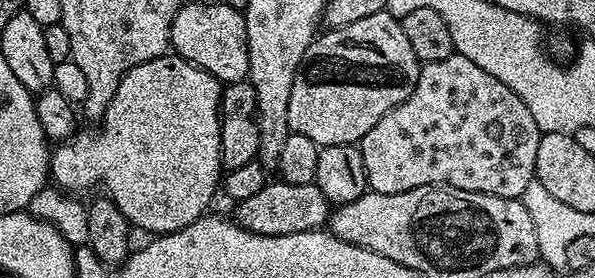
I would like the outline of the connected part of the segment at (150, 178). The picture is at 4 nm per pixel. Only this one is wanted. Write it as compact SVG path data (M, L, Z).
M176 53L160 55L158 59L152 59L135 69L131 69L123 77L123 81L119 81L119 89L115 89L115 97L108 109L105 110L105 118L103 120L105 131L84 131L84 129L81 129L74 134L72 139L58 142L52 148L49 156L49 173L52 182L66 193L81 193L77 191L85 191L88 187L95 186L96 183L102 183L105 186L104 194L108 198L113 199L115 205L119 205L123 217L127 217L129 224L134 228L142 227L143 230L150 231L148 234L153 237L166 235L172 231L183 229L187 225L191 225L196 219L201 218L202 215L206 214L212 208L209 206L213 203L213 194L219 191L219 184L223 179L221 154L219 153L222 90L223 84L221 80L217 79L211 73L199 69L195 64L189 63Z

